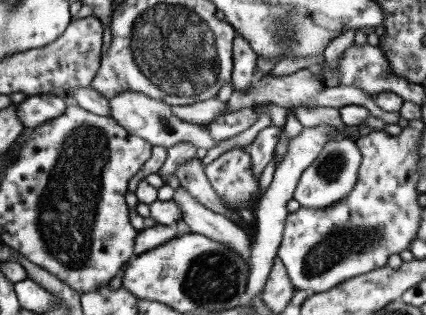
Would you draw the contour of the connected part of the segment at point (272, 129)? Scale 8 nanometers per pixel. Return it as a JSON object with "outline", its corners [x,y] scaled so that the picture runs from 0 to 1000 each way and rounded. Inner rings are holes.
{"outline":[[[631,397],[631,403],[613,410],[599,441],[570,467],[589,508],[589,552],[594,552],[594,565],[606,565],[613,540],[636,508],[660,416],[660,406]]]}

